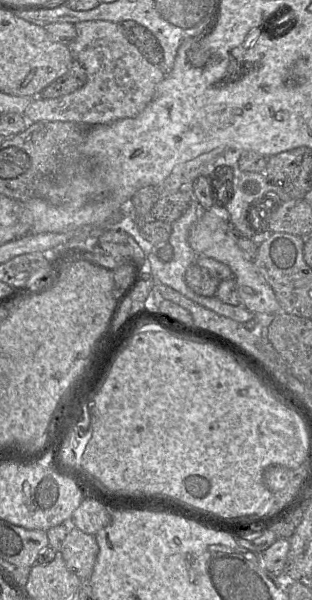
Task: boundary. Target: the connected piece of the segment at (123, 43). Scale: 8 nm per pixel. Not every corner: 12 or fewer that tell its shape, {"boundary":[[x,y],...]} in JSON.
{"boundary":[[120,23],[75,24],[87,81],[33,97],[29,123],[135,117],[164,78]]}

